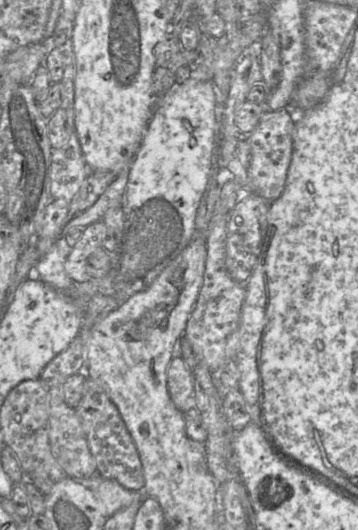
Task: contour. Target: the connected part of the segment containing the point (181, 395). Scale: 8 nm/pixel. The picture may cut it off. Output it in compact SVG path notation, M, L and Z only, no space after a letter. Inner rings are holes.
M180 355L172 357L167 368L167 387L175 407L184 412L195 406L192 371Z

